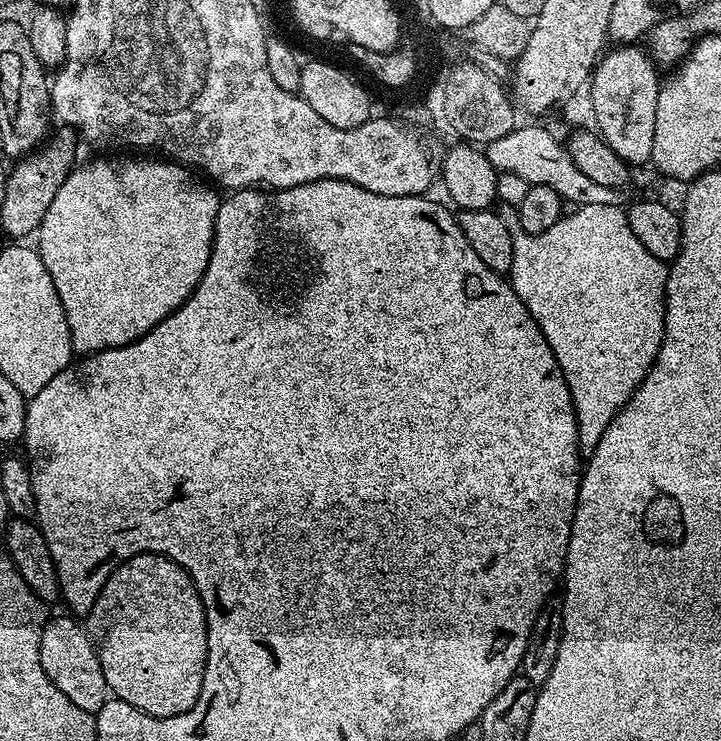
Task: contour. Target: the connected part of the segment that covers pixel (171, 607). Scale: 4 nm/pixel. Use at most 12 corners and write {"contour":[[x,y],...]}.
{"contour":[[139,552],[86,627],[109,693],[147,716],[198,702],[204,603]]}

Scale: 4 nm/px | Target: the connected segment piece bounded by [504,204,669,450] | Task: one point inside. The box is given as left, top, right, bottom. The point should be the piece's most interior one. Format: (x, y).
(597, 294)

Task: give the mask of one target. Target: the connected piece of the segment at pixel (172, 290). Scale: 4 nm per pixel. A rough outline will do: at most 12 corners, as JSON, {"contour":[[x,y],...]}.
{"contour":[[73,167],[38,233],[73,353],[140,340],[210,262],[191,167]]}

